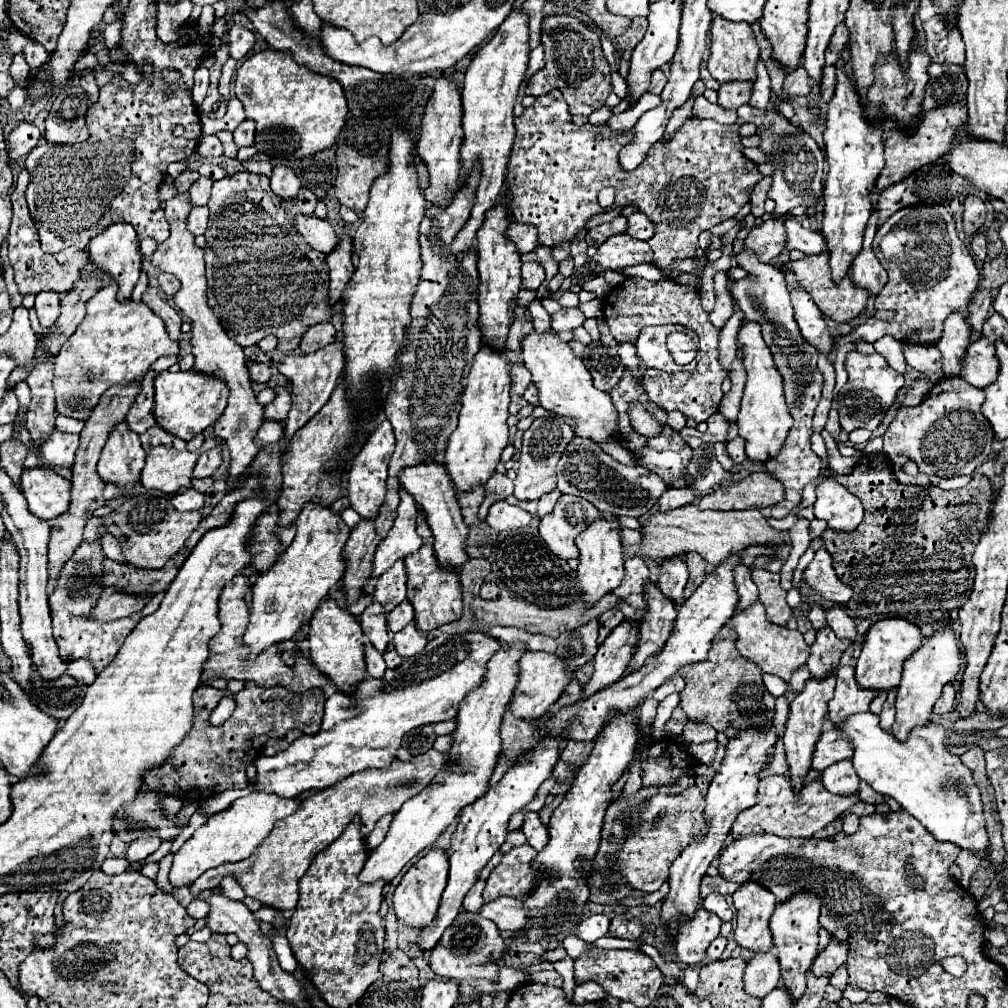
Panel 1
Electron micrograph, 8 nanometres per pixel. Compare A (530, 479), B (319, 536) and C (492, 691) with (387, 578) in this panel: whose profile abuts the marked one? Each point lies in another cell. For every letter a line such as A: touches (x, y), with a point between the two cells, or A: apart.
A: apart
B: apart
C: apart

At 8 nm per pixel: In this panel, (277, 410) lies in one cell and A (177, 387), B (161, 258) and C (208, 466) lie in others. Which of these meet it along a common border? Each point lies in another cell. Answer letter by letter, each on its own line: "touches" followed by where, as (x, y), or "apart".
A: apart
B: touches (264, 412)
C: apart

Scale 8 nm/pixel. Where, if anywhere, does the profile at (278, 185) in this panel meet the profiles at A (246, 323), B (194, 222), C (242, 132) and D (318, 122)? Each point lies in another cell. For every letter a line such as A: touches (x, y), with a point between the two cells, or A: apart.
A: touches (278, 194)
B: apart
C: apart
D: touches (281, 162)

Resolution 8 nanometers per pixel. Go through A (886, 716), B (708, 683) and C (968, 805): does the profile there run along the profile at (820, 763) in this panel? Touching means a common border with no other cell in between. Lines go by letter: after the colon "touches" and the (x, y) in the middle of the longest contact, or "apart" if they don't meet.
A: apart
B: apart
C: touches (850, 740)

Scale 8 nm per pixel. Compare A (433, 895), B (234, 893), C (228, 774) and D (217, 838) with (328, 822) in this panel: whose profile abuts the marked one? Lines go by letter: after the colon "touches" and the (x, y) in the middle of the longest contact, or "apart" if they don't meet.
A: apart
B: touches (236, 882)
C: apart
D: touches (256, 847)

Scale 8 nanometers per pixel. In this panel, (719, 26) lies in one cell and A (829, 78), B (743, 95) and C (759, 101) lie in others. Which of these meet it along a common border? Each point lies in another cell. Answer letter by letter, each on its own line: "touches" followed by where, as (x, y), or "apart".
A: apart
B: touches (738, 80)
C: touches (756, 71)

